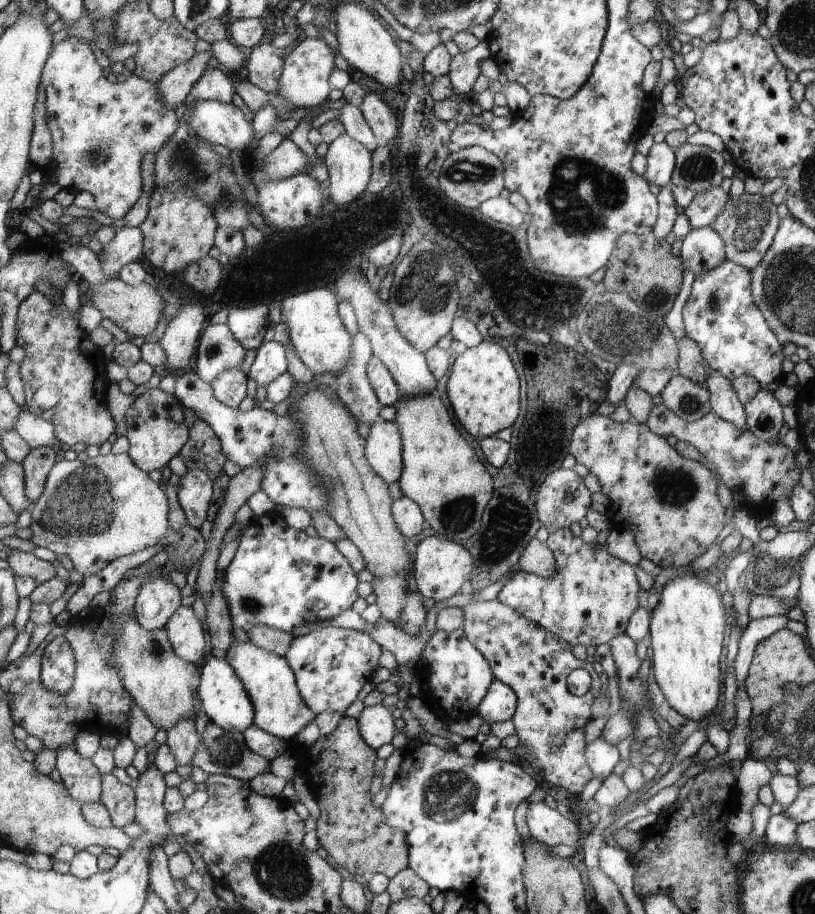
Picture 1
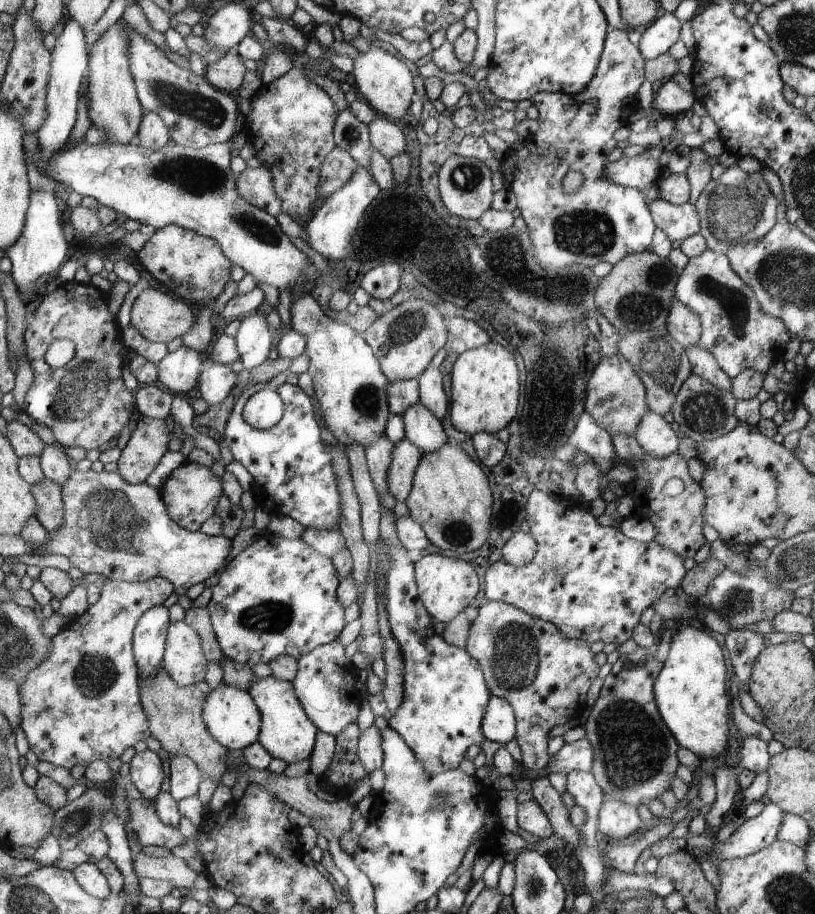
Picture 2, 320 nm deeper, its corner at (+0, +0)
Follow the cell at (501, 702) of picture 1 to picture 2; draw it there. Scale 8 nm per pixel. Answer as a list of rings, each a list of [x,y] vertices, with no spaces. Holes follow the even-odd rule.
[[[492,696],[481,726],[482,735],[498,745],[506,745],[517,737],[517,716],[508,700]]]

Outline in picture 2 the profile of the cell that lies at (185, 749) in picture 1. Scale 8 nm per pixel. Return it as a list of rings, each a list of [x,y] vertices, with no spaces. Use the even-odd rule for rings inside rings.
[[[174,756],[170,760],[170,794],[176,803],[199,792],[202,772],[196,762],[188,756]]]

